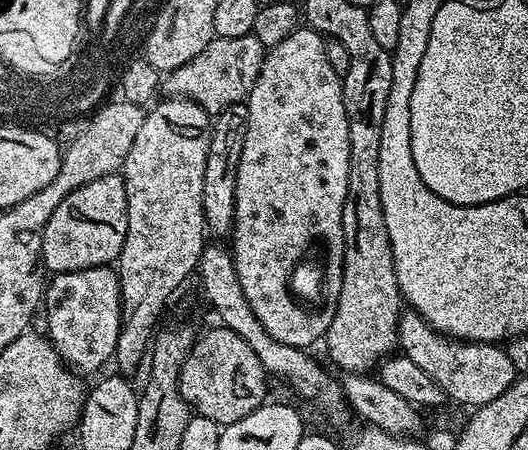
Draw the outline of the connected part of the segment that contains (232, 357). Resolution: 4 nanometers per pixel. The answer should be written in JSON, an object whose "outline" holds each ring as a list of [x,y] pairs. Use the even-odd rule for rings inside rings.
{"outline":[[[215,326],[205,336],[201,335],[196,343],[192,345],[186,362],[182,362],[180,371],[180,393],[182,398],[188,401],[191,411],[198,416],[214,418],[214,422],[220,425],[233,424],[238,418],[246,418],[254,410],[258,410],[269,399],[268,380],[270,373],[262,366],[258,354],[250,350],[250,346],[234,330],[223,326]]]}

